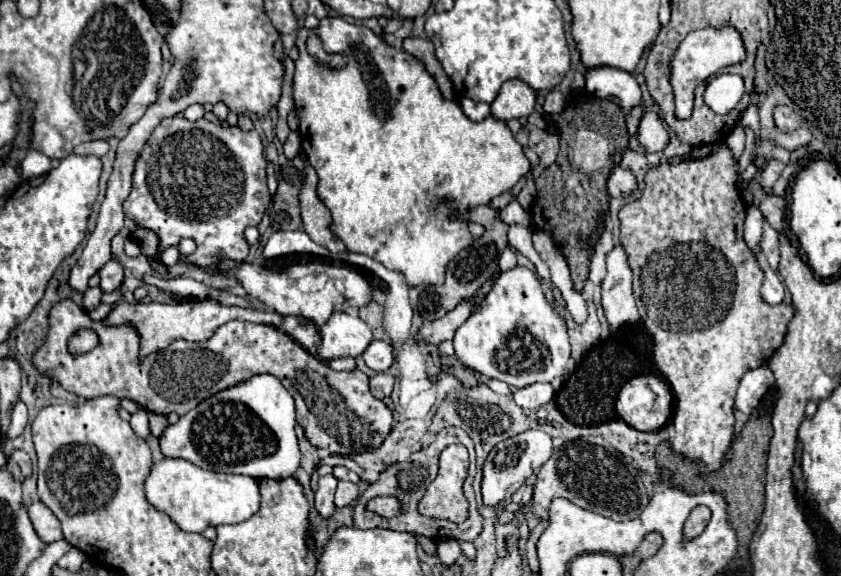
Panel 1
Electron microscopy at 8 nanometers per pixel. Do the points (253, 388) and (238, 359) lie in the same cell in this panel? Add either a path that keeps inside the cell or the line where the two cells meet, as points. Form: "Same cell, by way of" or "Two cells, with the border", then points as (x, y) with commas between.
Two cells, with the border (224, 391), (230, 389), (230, 387), (244, 384), (244, 381), (248, 381), (248, 379), (252, 379), (256, 375), (270, 374), (277, 377), (280, 383)

